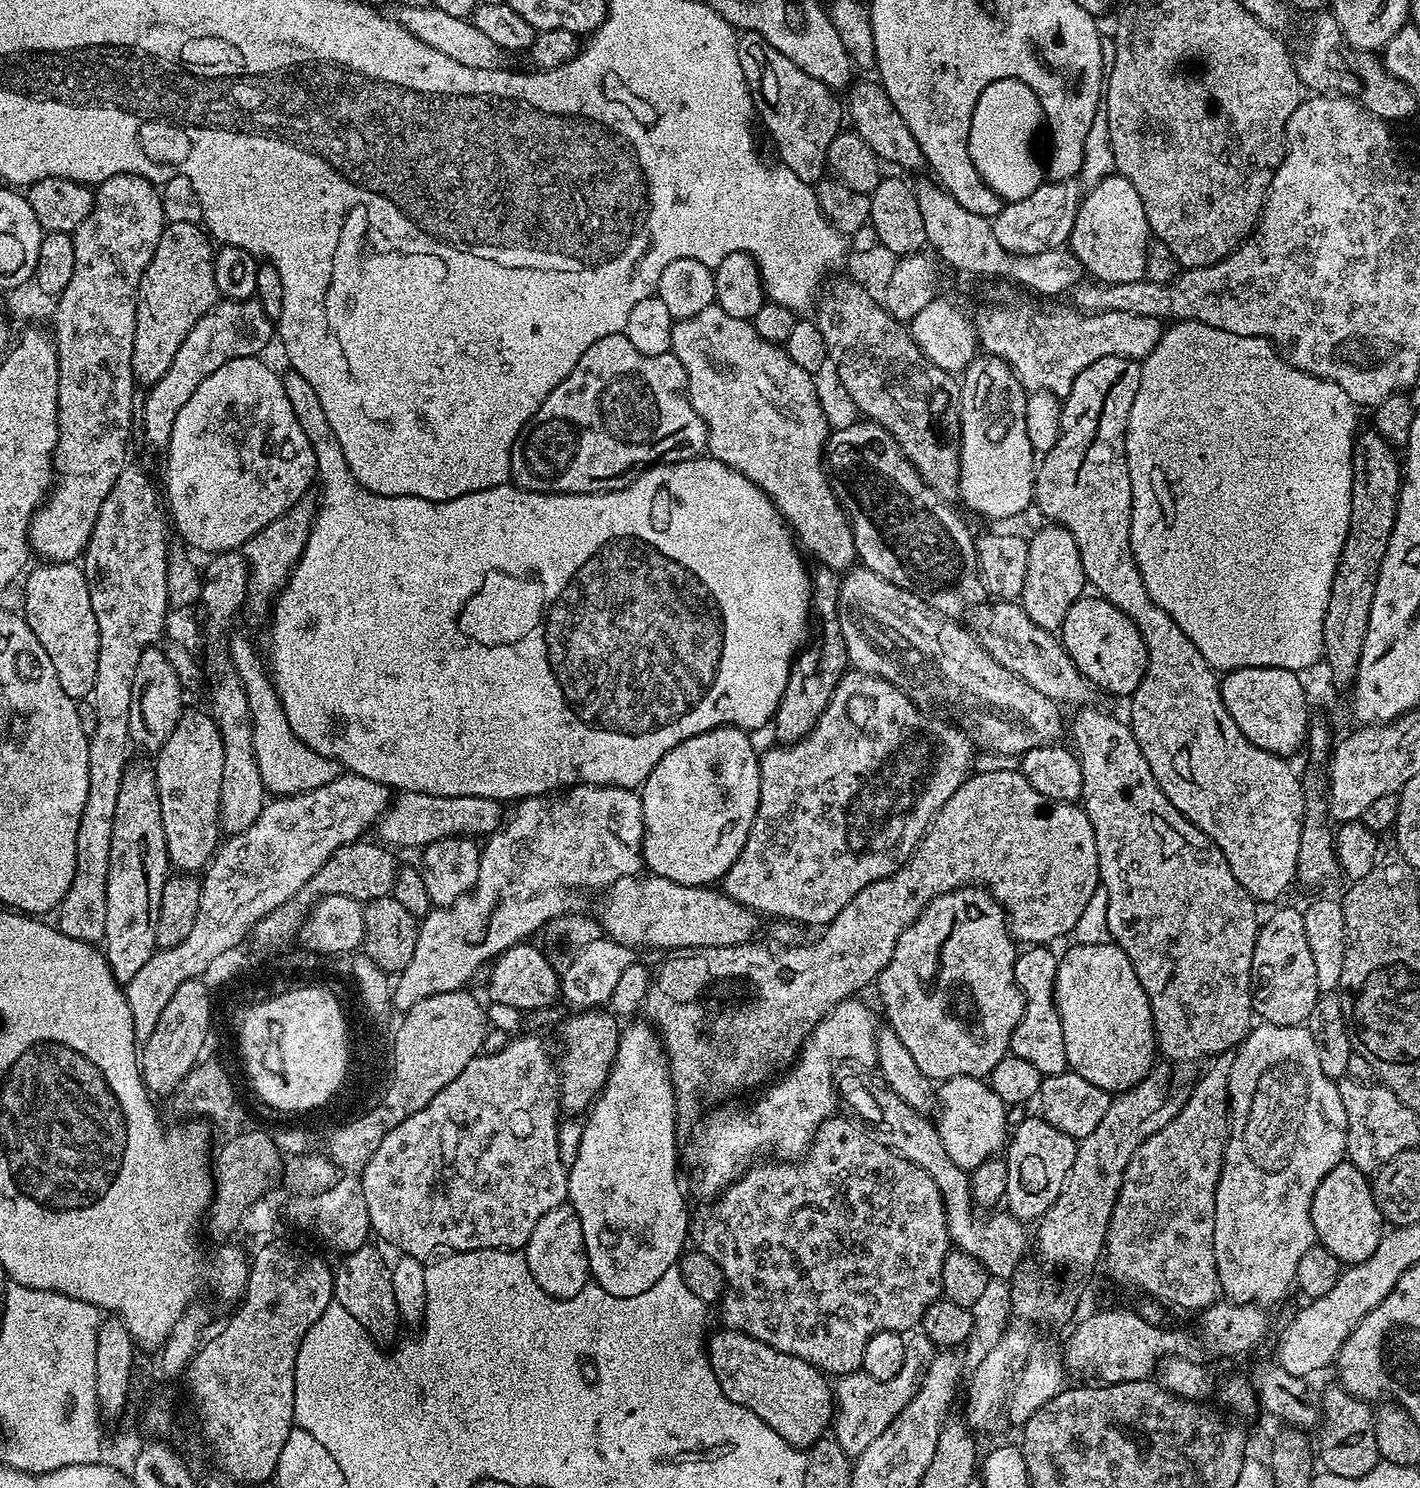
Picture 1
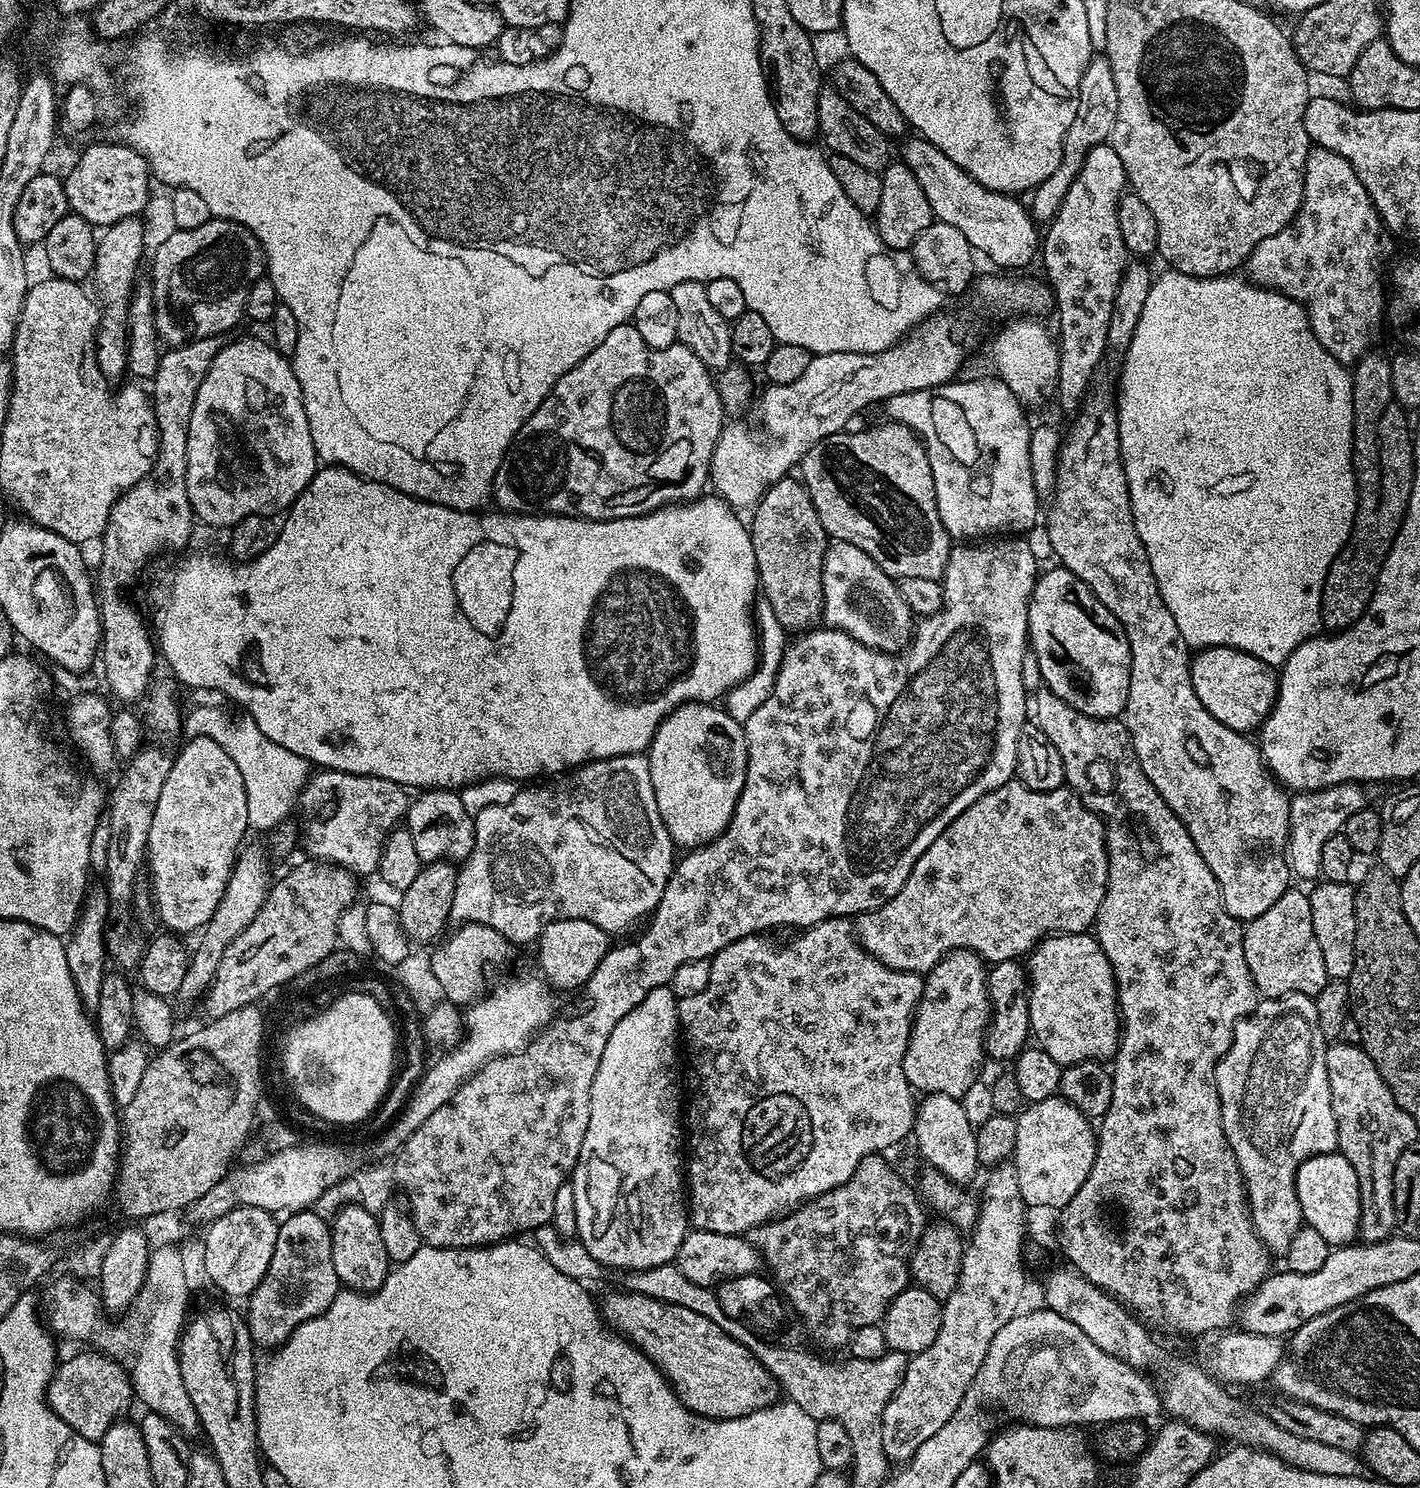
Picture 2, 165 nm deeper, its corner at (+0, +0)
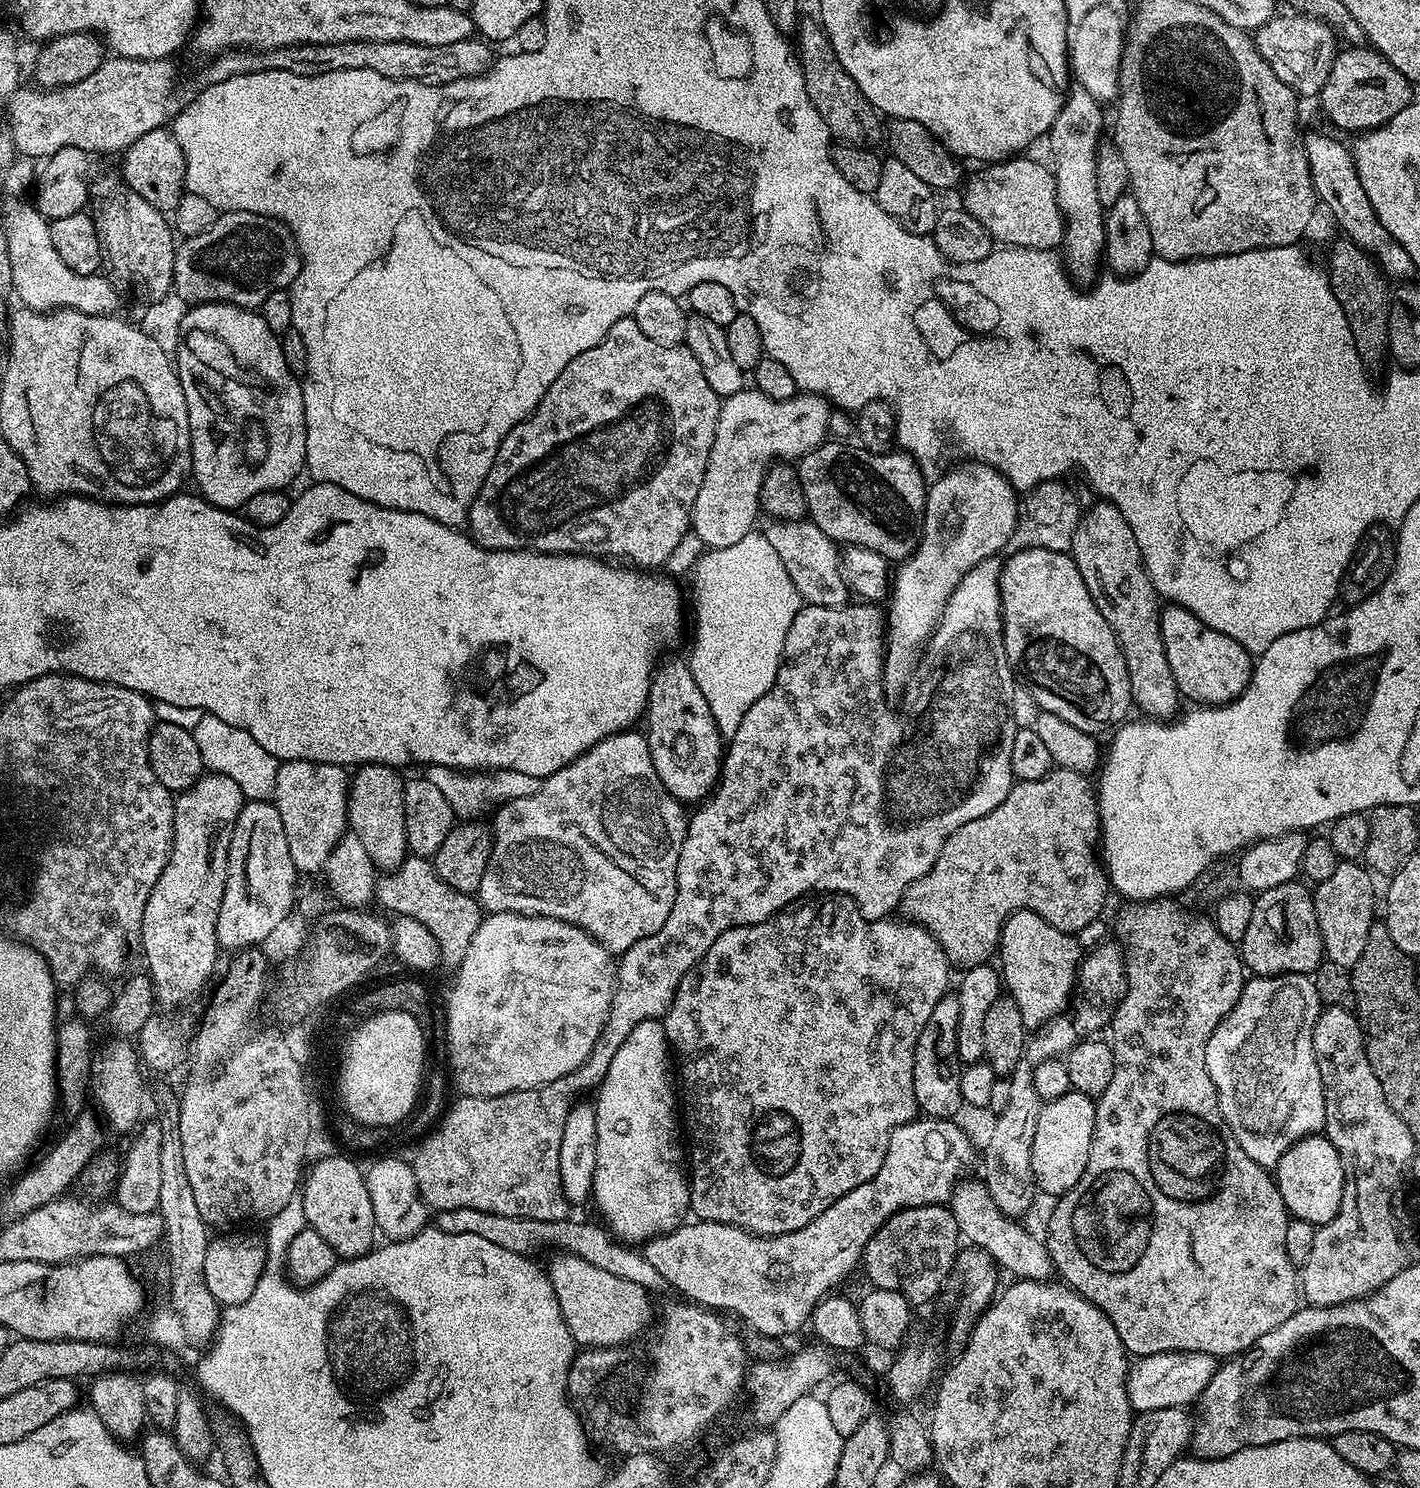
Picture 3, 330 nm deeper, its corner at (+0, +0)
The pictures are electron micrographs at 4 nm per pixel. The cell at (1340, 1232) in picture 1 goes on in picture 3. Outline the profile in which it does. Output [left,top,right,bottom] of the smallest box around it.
[1274,1134,1344,1225]

